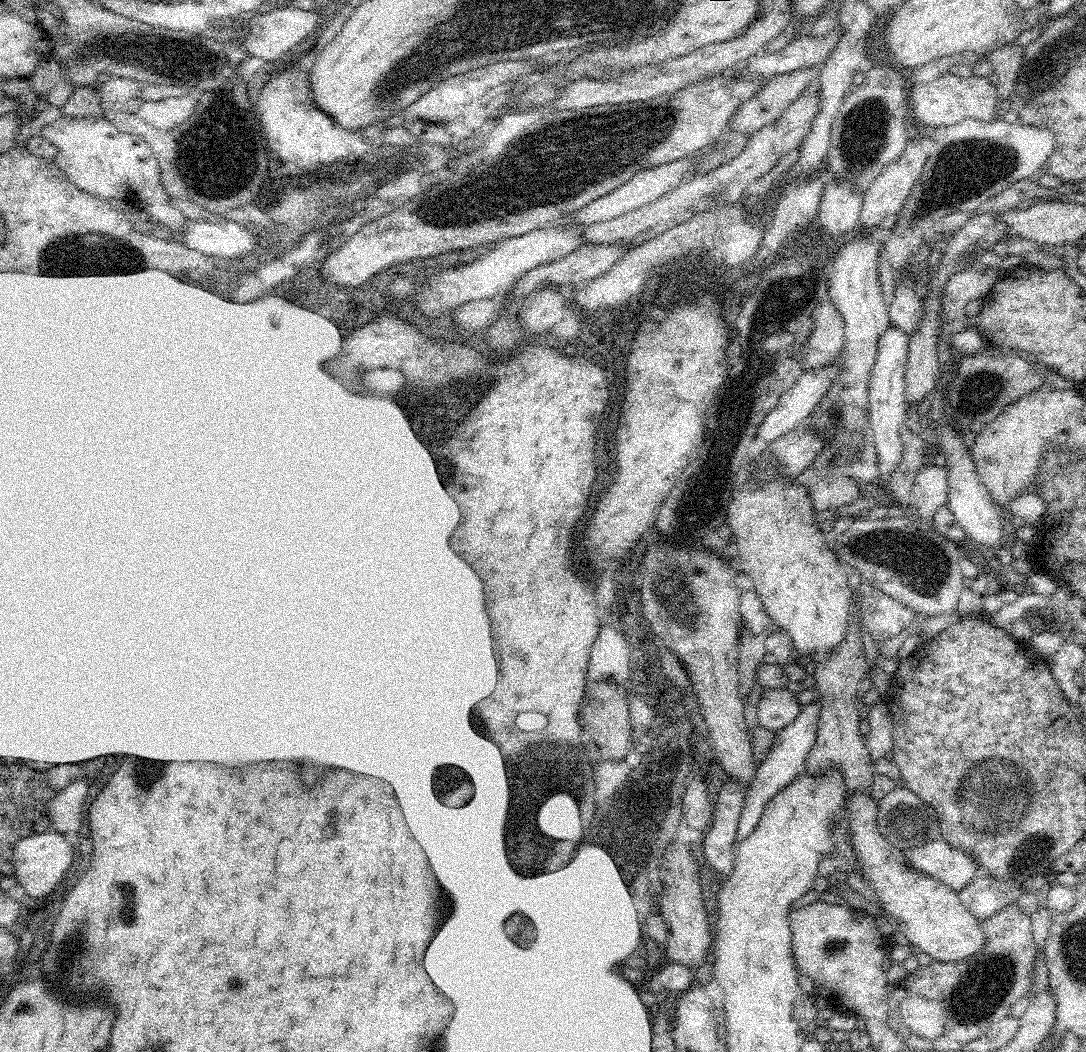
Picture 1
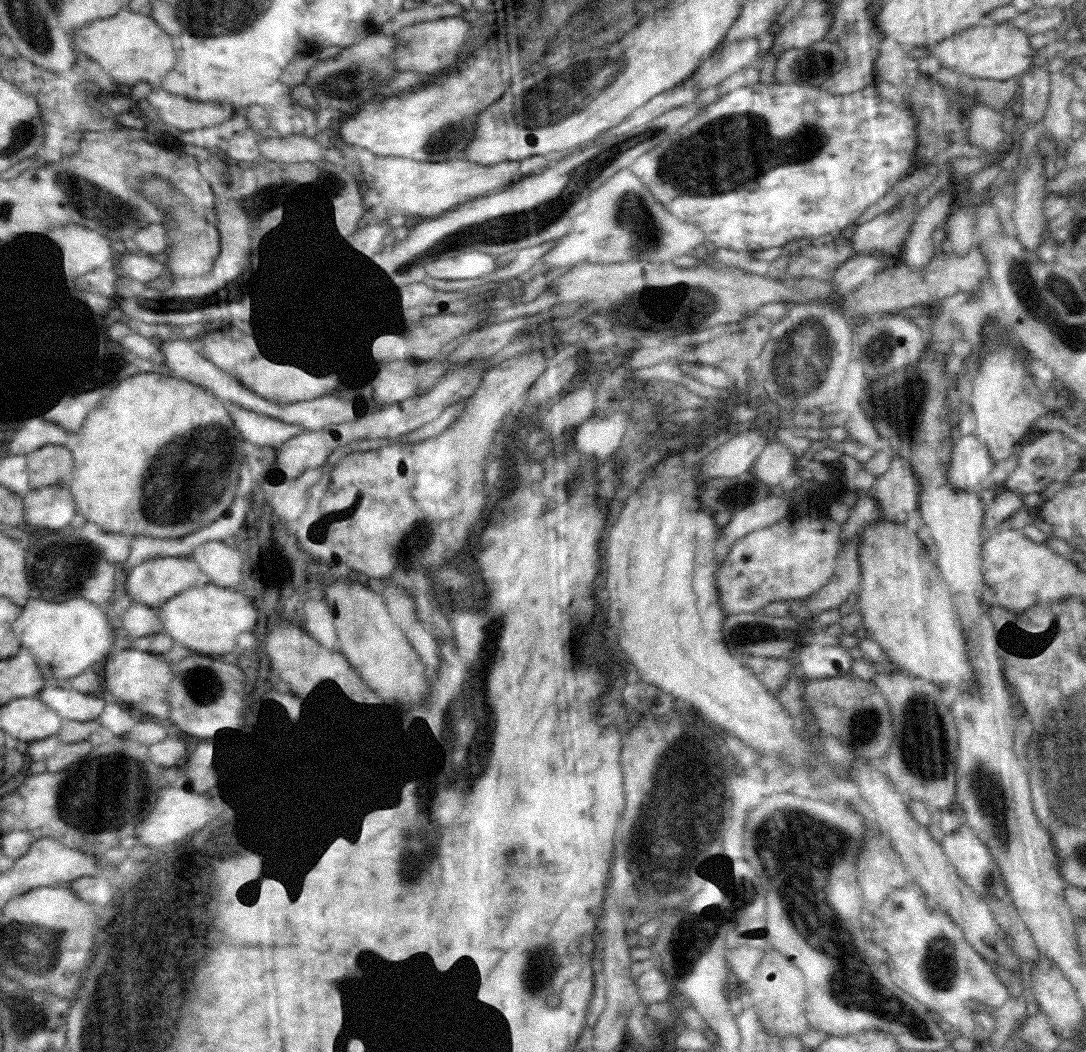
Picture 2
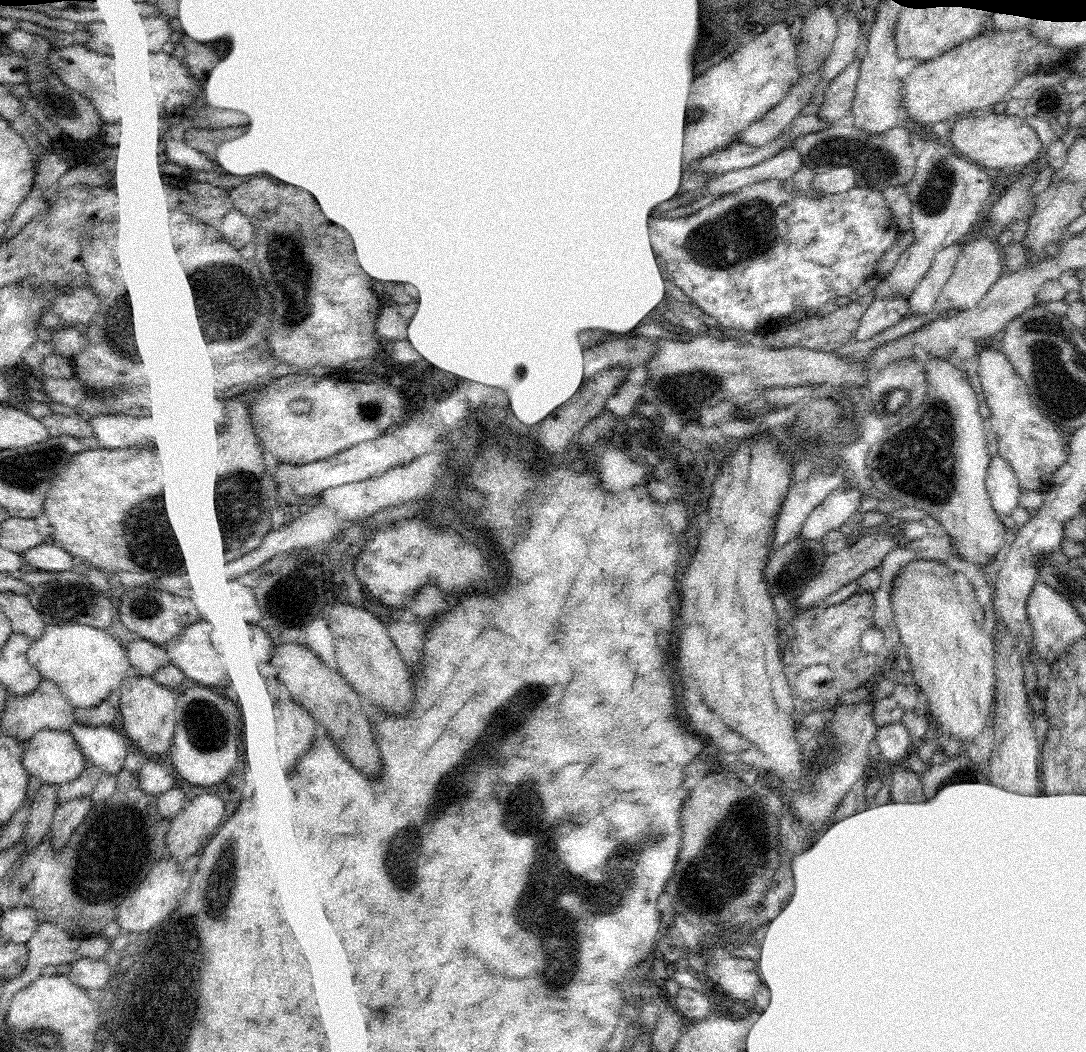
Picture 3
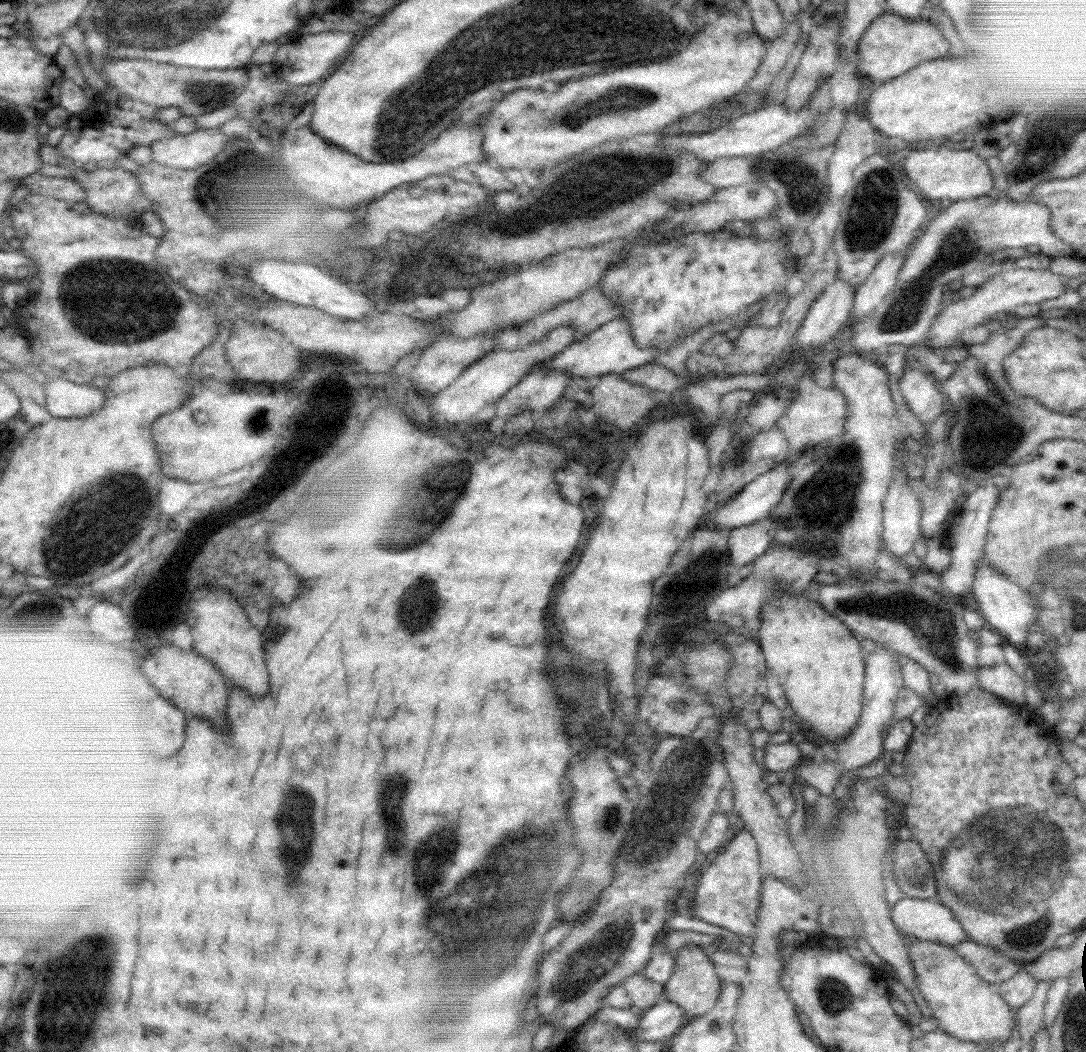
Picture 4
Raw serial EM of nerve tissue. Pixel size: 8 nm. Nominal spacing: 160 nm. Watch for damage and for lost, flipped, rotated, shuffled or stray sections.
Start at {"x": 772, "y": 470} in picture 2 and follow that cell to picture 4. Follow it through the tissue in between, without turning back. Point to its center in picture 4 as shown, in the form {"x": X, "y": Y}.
{"x": 749, "y": 542}

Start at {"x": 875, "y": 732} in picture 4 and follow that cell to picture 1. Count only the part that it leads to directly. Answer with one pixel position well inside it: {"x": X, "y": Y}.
{"x": 786, "y": 760}

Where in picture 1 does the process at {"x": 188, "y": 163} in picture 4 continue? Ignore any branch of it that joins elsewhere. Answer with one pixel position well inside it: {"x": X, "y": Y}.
{"x": 167, "y": 115}

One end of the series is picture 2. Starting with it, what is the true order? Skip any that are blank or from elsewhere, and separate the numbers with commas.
2, 3, 4, 1

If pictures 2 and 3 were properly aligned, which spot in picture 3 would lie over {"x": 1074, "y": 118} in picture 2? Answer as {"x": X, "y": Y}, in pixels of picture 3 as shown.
{"x": 1068, "y": 207}

